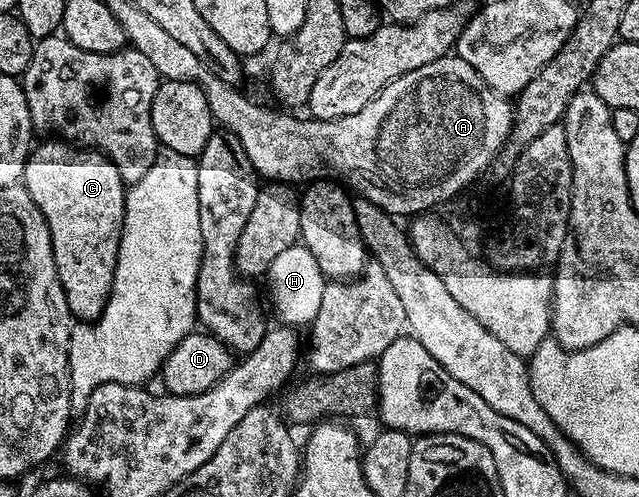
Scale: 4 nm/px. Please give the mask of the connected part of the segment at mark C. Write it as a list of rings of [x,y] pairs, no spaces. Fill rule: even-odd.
[[[62,141],[50,142],[54,143],[44,144],[39,151],[37,148],[32,157],[26,160],[21,182],[32,201],[36,201],[40,213],[44,213],[44,221],[48,221],[48,233],[52,237],[52,257],[56,261],[56,269],[71,316],[78,321],[97,321],[104,313],[112,293],[114,270],[126,216],[128,187],[123,183],[111,159],[86,149],[71,149]]]

